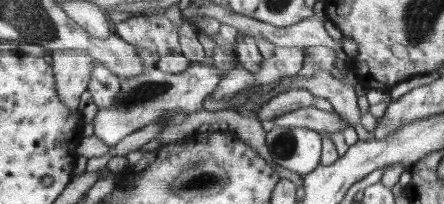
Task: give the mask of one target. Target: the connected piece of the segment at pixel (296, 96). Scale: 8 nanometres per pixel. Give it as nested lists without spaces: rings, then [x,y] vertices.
[[[305,88],[291,89],[269,99],[255,115],[259,122],[262,120],[274,121],[278,116],[287,114],[288,112],[314,106],[316,99],[317,97]]]

